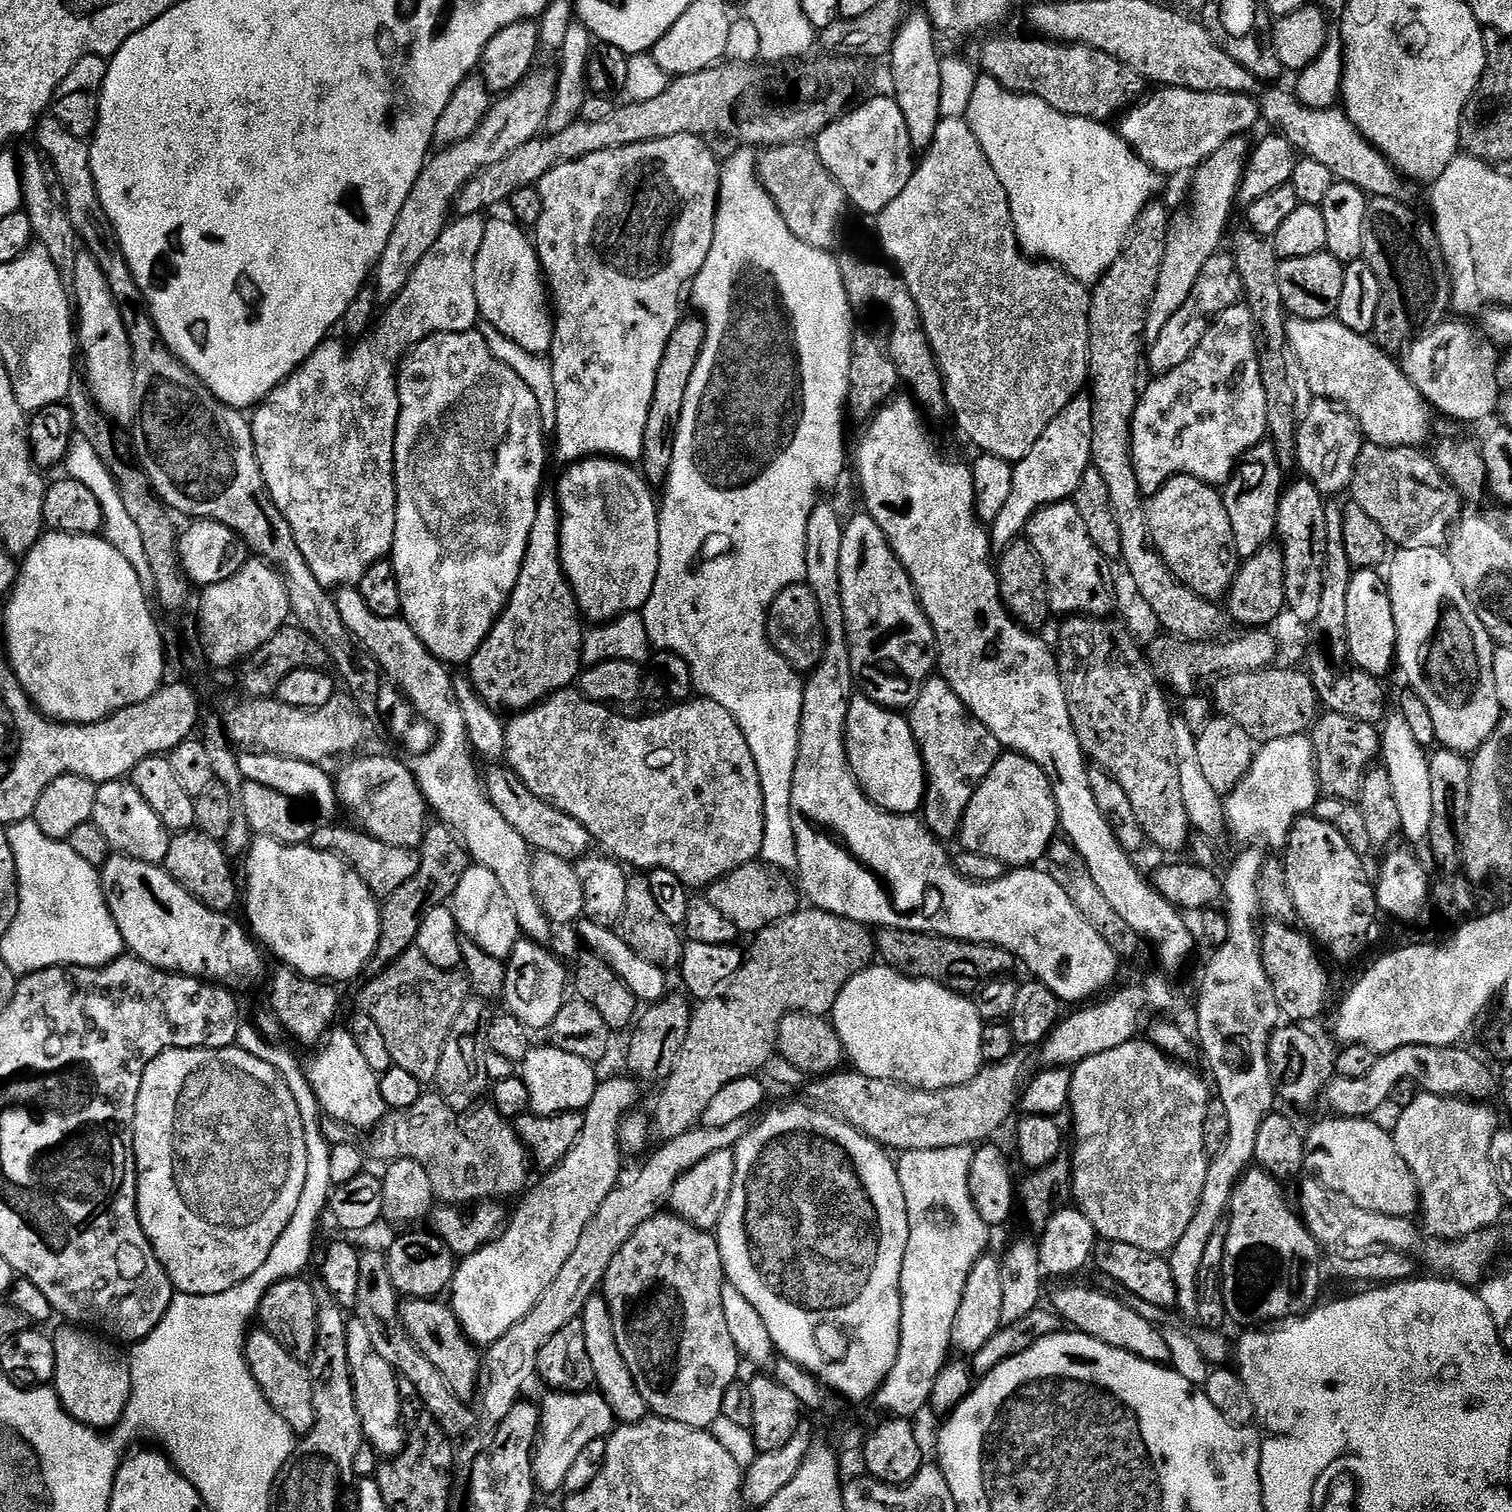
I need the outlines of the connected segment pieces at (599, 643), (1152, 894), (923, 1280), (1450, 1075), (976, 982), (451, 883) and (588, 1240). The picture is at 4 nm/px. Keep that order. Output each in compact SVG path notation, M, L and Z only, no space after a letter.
M740 146L737 149L728 161L726 159L723 161L720 170L720 200L716 203L714 246L710 246L710 254L706 256L702 270L690 285L690 296L692 292L692 300L697 308L695 311L702 314L704 325L708 327L708 337L698 366L694 366L694 378L690 378L690 386L686 390L686 406L682 406L682 422L678 426L674 442L674 462L670 462L668 483L662 488L664 500L662 496L662 503L658 508L660 514L658 578L654 582L650 598L644 603L642 615L640 612L628 612L616 620L597 623L592 629L584 632L582 660L588 666L601 664L607 660L644 662L648 656L648 640L653 644L653 649L677 652L682 658L686 658L686 662L692 668L695 691L703 699L718 702L718 706L726 706L734 722L738 722L742 734L746 734L746 742L750 742L750 754L758 766L760 789L764 795L764 837L760 851L763 863L792 874L796 872L798 866L798 846L790 814L790 794L794 786L794 766L798 762L800 749L805 681L791 664L772 649L772 643L768 641L768 612L772 608L774 598L783 588L801 583L807 577L806 524L818 502L816 492L822 491L823 488L834 487L844 472L844 412L846 416L854 339L854 331L852 332L854 309L852 303L848 301L846 286L842 286L839 259L831 251L802 242L802 238L793 234L790 226L786 226L782 214L776 209L772 195L764 189L764 183L760 181L757 153L752 153L755 151L748 146Z
M900 394L889 400L875 416L867 421L866 427L868 429L861 434L860 441L856 444L856 480L860 483L860 496L864 499L863 511L867 515L872 516L874 522L878 522L878 526L887 534L888 541L891 542L892 548L896 551L896 557L900 559L904 569L910 574L912 585L916 588L916 596L920 599L920 604L924 607L924 612L928 615L928 620L932 624L938 645L939 675L954 690L954 694L958 694L958 698L962 698L962 702L972 712L972 716L982 721L990 730L990 734L994 734L994 738L998 738L1001 749L1010 752L1019 752L1020 755L1034 761L1047 774L1048 781L1052 784L1052 796L1055 797L1056 805L1060 811L1060 828L1062 829L1063 835L1075 846L1078 854L1082 854L1082 858L1086 862L1086 867L1090 870L1094 882L1098 882L1098 887L1102 889L1102 894L1106 894L1106 898L1114 906L1114 910L1118 910L1118 914L1122 914L1122 918L1126 918L1126 922L1130 922L1130 926L1134 929L1137 936L1143 938L1147 943L1149 940L1156 947L1156 956L1160 959L1162 967L1180 968L1191 958L1192 951L1196 948L1196 940L1192 937L1192 932L1188 929L1187 922L1184 921L1185 913L1166 898L1162 898L1162 894L1156 889L1155 883L1149 877L1147 880L1136 869L1136 864L1132 861L1135 859L1119 844L1110 822L1103 816L1098 802L1095 801L1094 791L1090 788L1090 774L1088 772L1090 764L1084 755L1082 746L1078 742L1078 734L1074 730L1074 722L1070 718L1070 706L1066 702L1066 690L1060 677L1060 661L1057 653L1053 649L1052 652L1048 649L1047 642L1040 637L1040 634L1025 628L1009 612L1004 604L1004 599L1000 593L998 568L994 563L992 538L986 525L976 517L976 491L974 490L972 469L967 463L963 464L960 460L951 460L950 457L943 456L940 453L939 446L932 441L932 436L928 433L927 426L924 425L924 420L926 421L925 413L921 411L911 395L904 395Z
M950 1146L942 1150L918 1150L915 1154L899 1157L900 1181L906 1194L906 1214L910 1222L910 1242L906 1246L906 1258L902 1262L902 1322L900 1323L900 1349L887 1378L889 1385L896 1384L896 1400L888 1404L889 1413L900 1418L913 1418L923 1408L929 1407L934 1382L944 1369L952 1348L954 1317L962 1306L962 1290L966 1290L966 1278L974 1270L974 1262L989 1251L990 1226L982 1222L982 1214L970 1198L970 1162L973 1149L969 1146Z
M1402 1046L1402 1050L1394 1050L1377 1055L1374 1067L1362 1078L1342 1078L1336 1076L1328 1083L1326 1089L1326 1101L1333 1108L1337 1117L1345 1120L1363 1120L1375 1117L1376 1111L1385 1103L1391 1101L1392 1092L1398 1086L1398 1082L1409 1080L1414 1082L1417 1089L1429 1092L1435 1096L1455 1096L1465 1100L1486 1102L1495 1092L1498 1092L1498 1078L1491 1070L1479 1060L1472 1052L1467 1052L1464 1046Z
M882 928L875 933L874 939L879 959L887 967L906 976L913 976L916 980L932 980L946 986L951 992L961 994L975 993L985 982L1011 973L1008 971L1018 964L1011 952L995 948L992 944L971 944L965 940L934 936L930 932Z
M443 822L429 823L424 832L424 842L418 851L420 853L418 874L414 874L410 882L394 890L394 894L387 896L380 909L380 941L374 957L377 965L391 964L415 945L418 929L422 926L422 918L426 918L430 910L447 905L451 901L462 874L466 874L466 870L470 867L468 849L461 844L459 836Z
M748 1120L730 1122L730 1126L710 1126L705 1128L697 1126L686 1134L678 1134L678 1138L663 1141L660 1149L645 1162L640 1168L640 1173L632 1181L621 1183L598 1206L598 1214L582 1230L582 1238L578 1238L578 1247L566 1266L558 1273L558 1278L550 1282L546 1294L538 1298L534 1310L522 1318L502 1338L498 1338L493 1344L487 1345L486 1353L482 1358L482 1367L478 1377L478 1396L480 1392L480 1412L478 1408L478 1420L489 1426L495 1426L510 1414L510 1410L521 1399L520 1391L528 1379L536 1376L536 1363L538 1354L542 1354L542 1346L550 1342L553 1334L558 1334L566 1322L574 1322L580 1319L580 1312L586 1306L586 1302L603 1285L604 1275L614 1262L614 1254L622 1250L626 1238L642 1226L652 1216L656 1215L659 1200L667 1201L672 1194L672 1187L678 1182L678 1178L686 1170L690 1170L702 1162L702 1158L710 1158L710 1154L718 1154L718 1150L733 1150L741 1138L748 1133L750 1124Z

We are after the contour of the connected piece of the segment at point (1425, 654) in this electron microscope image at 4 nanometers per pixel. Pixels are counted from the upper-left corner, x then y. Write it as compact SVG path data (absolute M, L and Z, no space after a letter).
M1443 547L1400 548L1397 553L1387 565L1386 583L1398 629L1398 668L1408 679L1407 687L1420 696L1422 702L1426 702L1430 718L1434 718L1437 741L1451 752L1474 754L1491 738L1502 719L1498 686L1494 682L1497 645L1476 613L1473 597L1464 587L1464 581L1454 570L1452 560Z

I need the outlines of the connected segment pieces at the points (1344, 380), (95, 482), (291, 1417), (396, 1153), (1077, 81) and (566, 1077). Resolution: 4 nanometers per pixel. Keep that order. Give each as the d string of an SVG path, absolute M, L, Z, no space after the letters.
M1289 319L1288 347L1295 363L1306 370L1306 382L1313 397L1334 400L1348 409L1348 413L1360 424L1367 443L1386 446L1387 448L1411 448L1423 445L1423 440L1432 432L1434 409L1422 393L1410 382L1403 367L1396 364L1391 355L1376 343L1375 339L1358 334L1338 319L1298 320Z
M80 442L80 445L77 443L69 451L66 459L67 466L67 475L73 480L80 480L86 486L90 486L90 490L94 490L94 498L98 498L98 502L102 506L103 539L108 540L110 546L114 546L114 550L118 550L118 554L122 554L122 558L126 558L126 562L130 562L130 566L134 566L134 574L138 574L138 578L142 582L142 590L149 594L155 593L154 573L150 571L150 558L146 555L146 549L142 543L142 533L138 531L138 525L134 523L134 518L130 518L130 513L126 511L126 506L122 503L122 494L116 488L104 461L88 443Z
M263 1330L247 1333L244 1353L258 1386L264 1390L264 1397L270 1402L270 1406L274 1406L274 1410L278 1410L278 1414L282 1414L293 1437L303 1438L310 1434L316 1421L311 1367L297 1356L291 1356L282 1342L278 1342L278 1338Z
M428 1094L421 1095L420 1100L418 1102L414 1102L414 1106L410 1106L409 1108L398 1108L392 1111L389 1111L388 1115L384 1117L383 1120L380 1121L379 1124L376 1125L375 1128L371 1129L370 1136L372 1136L372 1141L369 1142L367 1151L370 1153L372 1151L372 1156L376 1160L384 1160L383 1162L391 1162L393 1160L413 1160L414 1162L418 1162L423 1168L426 1170L426 1174L430 1174L430 1182L432 1183L432 1189L434 1190L434 1194L436 1195L436 1200L439 1201L441 1205L444 1206L475 1206L481 1202L500 1202L505 1198L503 1196L516 1196L519 1197L521 1193L525 1191L526 1185L529 1183L528 1180L528 1164L530 1168L530 1152L526 1147L523 1140L520 1139L520 1133L516 1131L513 1121L509 1119L509 1117L504 1116L500 1113L494 1106L487 1106L488 1108L480 1108L477 1112L468 1112L472 1110L457 1110L443 1095L435 1094L436 1096L428 1096Z
M996 36L986 41L979 67L1011 92L1036 96L1054 110L1087 120L1107 121L1107 116L1115 117L1145 95L1146 81L1118 58L1085 44L1066 45L1028 36Z
M534 1046L518 1065L518 1075L530 1090L529 1109L537 1116L557 1116L563 1112L583 1112L590 1098L594 1098L598 1077L593 1061L578 1058L578 1054L566 1054L555 1046Z

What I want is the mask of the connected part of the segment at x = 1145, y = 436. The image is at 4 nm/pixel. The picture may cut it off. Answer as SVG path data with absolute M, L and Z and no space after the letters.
M1247 303L1236 304L1222 315L1215 317L1208 324L1208 333L1202 338L1198 350L1182 362L1182 366L1170 370L1165 376L1156 376L1152 381L1147 381L1146 387L1140 393L1140 401L1134 410L1132 419L1132 457L1134 458L1134 474L1138 474L1138 486L1145 497L1150 498L1170 478L1175 476L1193 476L1202 482L1213 486L1223 486L1228 483L1232 473L1236 471L1238 461L1245 456L1254 445L1261 443L1268 436L1268 402L1266 390L1263 386L1263 376L1260 373L1260 349L1258 347L1258 333L1256 325L1252 323L1252 311Z

